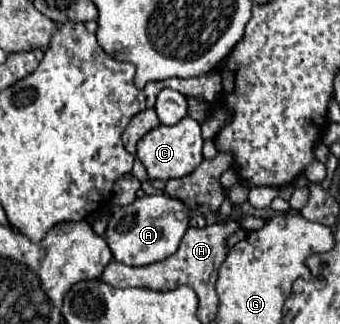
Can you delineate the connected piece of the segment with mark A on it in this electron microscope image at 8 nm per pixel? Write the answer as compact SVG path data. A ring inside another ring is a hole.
M155 194L137 198L133 204L117 208L117 212L111 214L105 236L117 262L123 262L127 266L147 266L175 254L187 228L189 228L189 206L177 198Z

